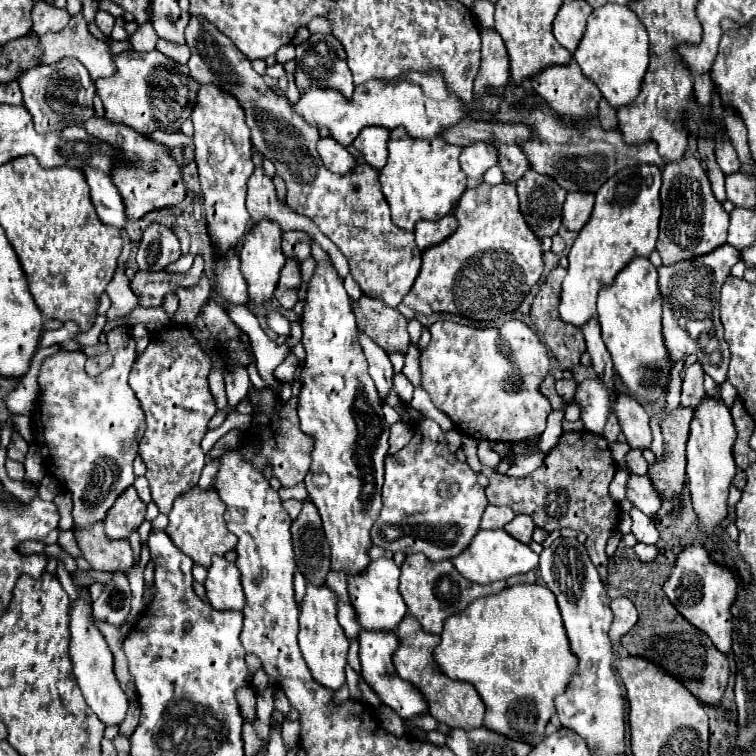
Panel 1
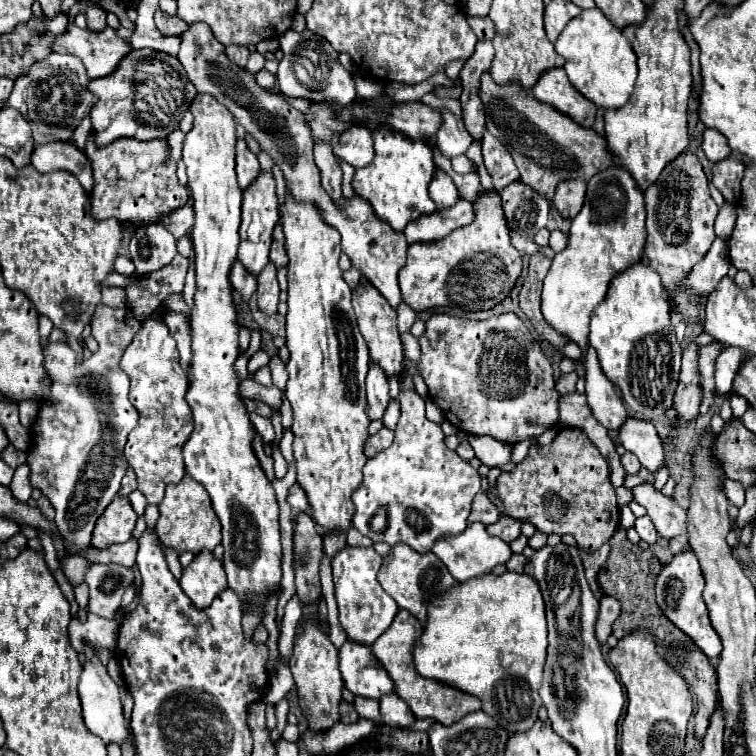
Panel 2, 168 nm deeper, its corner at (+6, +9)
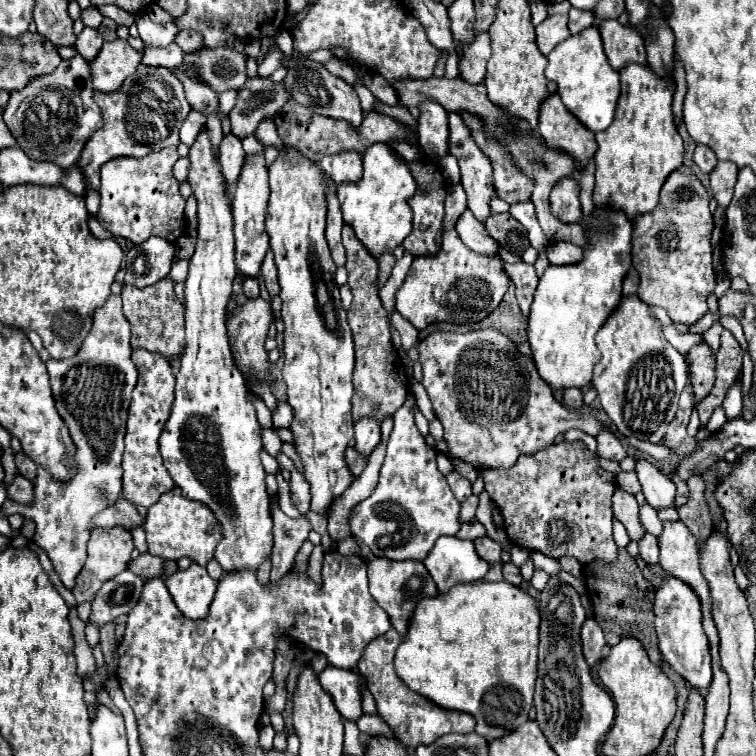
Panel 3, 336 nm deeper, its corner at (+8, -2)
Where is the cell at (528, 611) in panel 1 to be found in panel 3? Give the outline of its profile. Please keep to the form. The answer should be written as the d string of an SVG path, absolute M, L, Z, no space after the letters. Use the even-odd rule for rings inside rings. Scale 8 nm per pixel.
M464 582L446 594L420 600L408 624L408 634L394 656L394 668L400 680L416 694L436 702L446 710L468 712L476 718L476 732L494 740L528 722L534 684L538 676L538 626L540 612L536 600L510 582Z

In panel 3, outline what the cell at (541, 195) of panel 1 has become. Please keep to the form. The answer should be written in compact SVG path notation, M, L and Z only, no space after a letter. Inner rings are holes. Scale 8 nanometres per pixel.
M508 212L488 216L486 230L504 250L508 250L516 256L520 256L530 246L528 234L524 232L524 226L520 222L516 222L512 216L508 216Z

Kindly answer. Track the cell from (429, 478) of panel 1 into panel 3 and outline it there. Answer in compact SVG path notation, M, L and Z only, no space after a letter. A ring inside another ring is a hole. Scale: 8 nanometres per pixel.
M414 396L394 416L394 428L386 444L378 488L370 498L352 508L350 530L374 556L390 560L424 560L440 536L454 536L460 528L460 502L454 498L446 478L436 468L436 452L424 444L412 416Z

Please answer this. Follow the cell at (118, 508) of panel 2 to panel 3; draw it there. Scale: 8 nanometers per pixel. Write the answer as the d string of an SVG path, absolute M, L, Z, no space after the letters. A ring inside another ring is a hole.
M92 530L88 540L88 560L76 578L72 594L78 602L90 602L106 580L112 580L128 568L130 552L134 550L128 532Z

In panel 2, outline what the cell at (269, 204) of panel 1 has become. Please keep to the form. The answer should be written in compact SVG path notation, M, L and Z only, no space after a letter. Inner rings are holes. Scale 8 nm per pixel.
M238 139L238 157L236 157L236 173L238 173L238 185L240 189L248 189L262 173L260 169L260 163L258 163L258 157L246 147L246 141L244 139Z

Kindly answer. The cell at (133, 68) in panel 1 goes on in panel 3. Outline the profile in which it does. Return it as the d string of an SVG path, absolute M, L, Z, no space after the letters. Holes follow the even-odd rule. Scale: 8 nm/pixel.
M144 64L138 66L136 74L124 80L120 90L112 94L96 92L94 100L102 110L104 126L92 134L78 160L78 166L84 174L84 182L94 190L100 188L98 172L104 162L120 156L140 158L168 144L180 144L178 130L184 116L190 112L190 104L184 98L180 80L168 68L148 68ZM156 96L158 100L154 100Z

